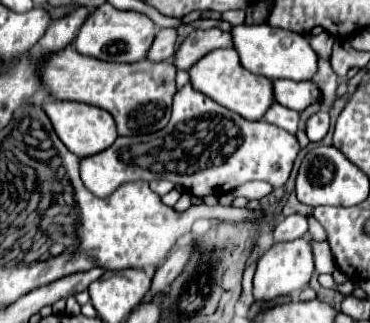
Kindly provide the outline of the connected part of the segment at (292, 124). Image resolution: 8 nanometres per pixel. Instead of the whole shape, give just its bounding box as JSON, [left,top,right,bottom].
[264,105,298,133]

